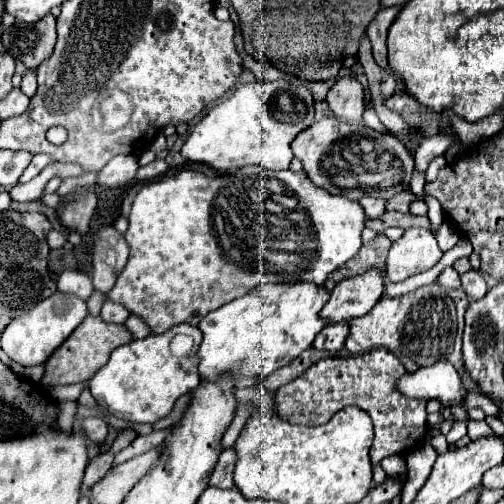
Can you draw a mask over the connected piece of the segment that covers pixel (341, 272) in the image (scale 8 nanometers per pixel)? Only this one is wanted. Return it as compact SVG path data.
M382 234L370 242L370 244L364 244L358 252L358 256L354 260L350 260L350 264L344 264L342 268L338 268L336 272L332 272L326 280L326 288L332 290L338 282L342 282L344 278L352 278L352 276L360 276L372 268L378 268L380 274L384 276L386 274L386 256L388 256L388 250L390 250L390 240L384 238Z

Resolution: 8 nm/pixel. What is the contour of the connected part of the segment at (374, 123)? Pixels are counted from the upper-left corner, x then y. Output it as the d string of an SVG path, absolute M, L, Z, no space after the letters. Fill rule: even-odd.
M366 108L366 110L364 110L364 124L370 126L370 128L374 128L374 130L378 130L378 132L386 132L386 128L380 124L374 108Z

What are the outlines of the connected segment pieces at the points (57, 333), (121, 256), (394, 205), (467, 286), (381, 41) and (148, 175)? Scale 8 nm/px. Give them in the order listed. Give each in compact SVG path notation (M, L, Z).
M56 292L48 300L42 300L30 312L14 318L8 328L2 332L2 350L22 366L38 366L44 364L52 352L74 332L74 328L86 316L86 302L78 300L78 296Z
M106 226L96 234L94 242L94 258L92 258L92 282L94 290L108 294L114 284L118 274L128 262L128 244L124 236L112 228Z
M410 189L404 190L395 196L392 196L390 200L388 200L388 210L397 210L402 213L409 212L409 207L412 201L421 200L419 196L416 196L412 193Z
M470 270L470 272L462 274L462 288L464 288L464 292L470 300L480 300L488 290L482 274L476 272L476 270Z
M390 6L390 8L382 8L374 20L368 24L366 28L366 36L370 38L372 44L372 52L374 52L374 60L380 68L388 70L388 52L386 52L386 36L388 36L388 28L390 24L396 20L398 12L402 10L402 6Z
M156 158L152 164L148 164L148 166L144 166L144 168L140 168L140 170L138 170L136 180L140 180L140 182L152 182L152 180L160 178L162 174L166 174L168 170L170 170L168 162L166 162L166 160L158 160L158 158Z

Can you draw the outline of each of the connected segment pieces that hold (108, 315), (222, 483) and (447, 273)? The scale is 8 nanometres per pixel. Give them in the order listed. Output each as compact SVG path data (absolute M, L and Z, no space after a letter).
M106 300L104 306L102 306L102 312L100 312L102 320L104 322L114 322L114 324L124 324L126 318L130 316L128 308L118 304L118 302L112 302L112 300Z
M234 450L230 452L222 452L218 458L218 464L210 476L210 486L216 488L232 488L232 474L234 474L234 462L236 462L236 454Z
M448 266L448 268L438 276L436 284L442 286L442 288L446 288L446 290L450 290L450 288L460 288L460 274L458 274L452 266Z

